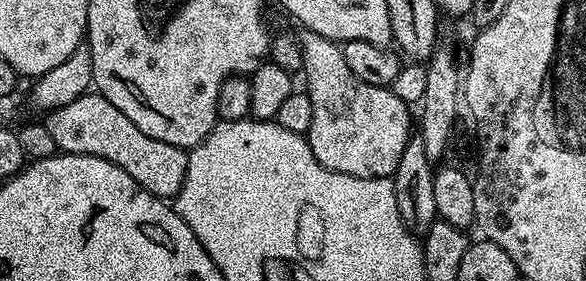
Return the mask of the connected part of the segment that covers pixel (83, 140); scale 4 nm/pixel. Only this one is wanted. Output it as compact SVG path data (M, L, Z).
M88 90L68 105L48 111L45 123L49 138L53 138L59 152L105 158L113 162L113 166L121 166L133 182L154 196L174 198L181 190L187 169L187 152L177 146L169 146L169 142L149 138L149 134L137 130L137 126L133 126L133 122L129 122L113 102L94 90Z

